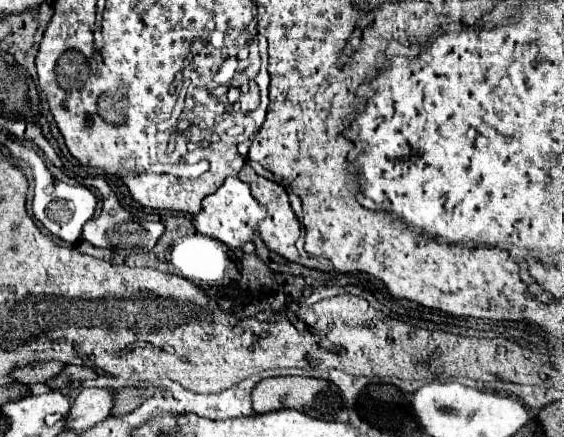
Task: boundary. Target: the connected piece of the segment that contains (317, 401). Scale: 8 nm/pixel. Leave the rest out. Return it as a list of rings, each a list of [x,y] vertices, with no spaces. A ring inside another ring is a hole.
[[[269,377],[261,379],[253,393],[253,409],[255,413],[271,413],[279,411],[283,407],[291,407],[297,411],[303,411],[317,419],[329,419],[329,421],[347,421],[347,407],[343,401],[343,393],[339,393],[339,387],[335,383],[329,383],[325,379],[313,379],[313,377]]]

